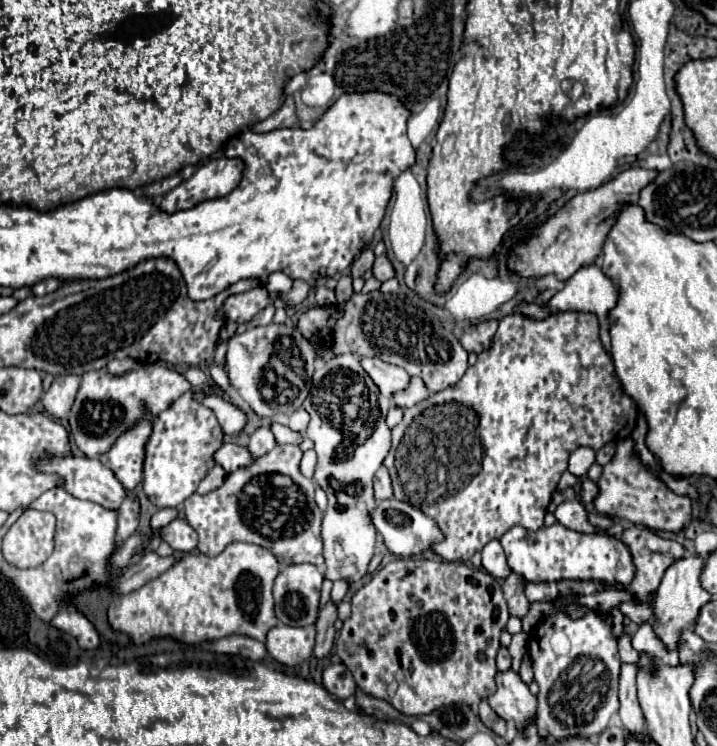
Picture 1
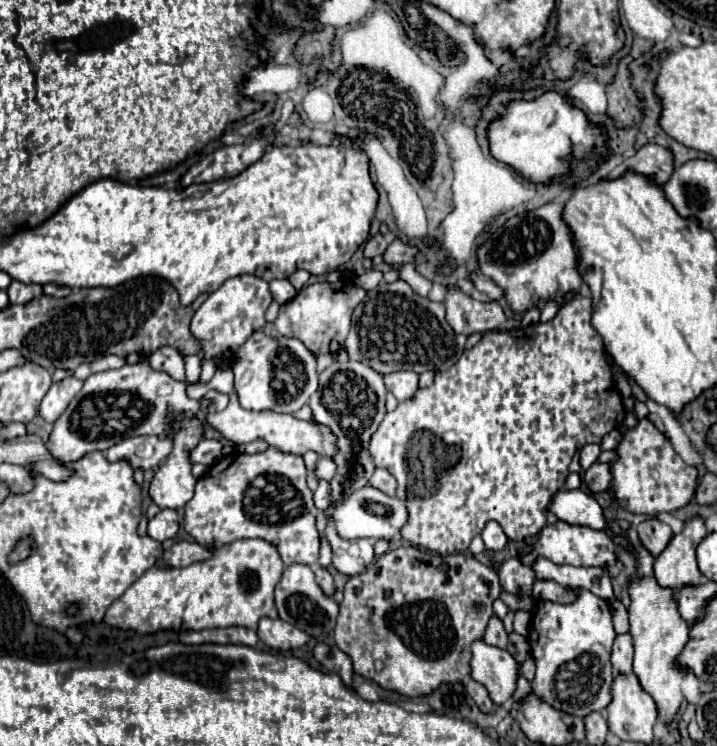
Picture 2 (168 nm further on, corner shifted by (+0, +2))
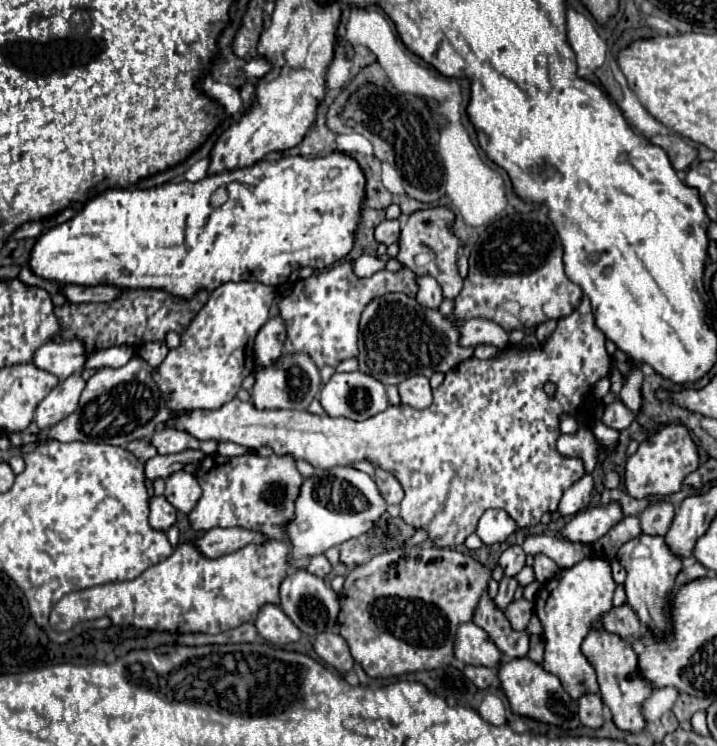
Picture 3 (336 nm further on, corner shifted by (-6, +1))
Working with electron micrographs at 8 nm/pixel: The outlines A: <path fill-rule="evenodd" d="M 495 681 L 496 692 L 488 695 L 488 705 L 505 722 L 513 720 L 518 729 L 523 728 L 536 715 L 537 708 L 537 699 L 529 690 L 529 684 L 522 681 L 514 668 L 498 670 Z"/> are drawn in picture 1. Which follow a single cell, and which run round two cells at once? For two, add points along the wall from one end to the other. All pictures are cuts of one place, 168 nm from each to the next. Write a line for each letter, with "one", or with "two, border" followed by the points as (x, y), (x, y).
A: one

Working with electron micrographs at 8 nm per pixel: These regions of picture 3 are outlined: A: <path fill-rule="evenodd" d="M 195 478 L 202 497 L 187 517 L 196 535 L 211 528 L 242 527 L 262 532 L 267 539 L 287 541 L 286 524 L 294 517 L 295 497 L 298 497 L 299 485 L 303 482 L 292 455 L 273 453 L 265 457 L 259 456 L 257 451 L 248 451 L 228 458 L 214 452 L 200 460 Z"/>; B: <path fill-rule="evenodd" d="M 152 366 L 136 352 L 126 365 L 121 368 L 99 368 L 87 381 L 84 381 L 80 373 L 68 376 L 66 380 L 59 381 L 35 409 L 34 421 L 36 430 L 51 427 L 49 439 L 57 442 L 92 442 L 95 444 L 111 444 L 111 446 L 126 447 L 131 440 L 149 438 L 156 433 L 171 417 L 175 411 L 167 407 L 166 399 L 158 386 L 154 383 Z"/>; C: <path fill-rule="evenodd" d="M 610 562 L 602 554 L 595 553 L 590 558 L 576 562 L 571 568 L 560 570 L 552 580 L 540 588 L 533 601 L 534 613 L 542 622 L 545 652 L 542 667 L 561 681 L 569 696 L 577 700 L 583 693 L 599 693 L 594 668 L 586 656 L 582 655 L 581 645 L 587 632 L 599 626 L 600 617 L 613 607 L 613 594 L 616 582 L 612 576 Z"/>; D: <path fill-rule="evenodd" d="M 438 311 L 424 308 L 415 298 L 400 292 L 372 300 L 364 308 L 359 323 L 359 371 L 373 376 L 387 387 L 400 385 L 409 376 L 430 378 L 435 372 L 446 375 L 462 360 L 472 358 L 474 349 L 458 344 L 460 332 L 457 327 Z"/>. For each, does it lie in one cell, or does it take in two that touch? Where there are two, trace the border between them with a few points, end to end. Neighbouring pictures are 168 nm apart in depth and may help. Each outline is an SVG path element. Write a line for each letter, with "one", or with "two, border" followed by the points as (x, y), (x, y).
A: one
B: two, border (86, 381), (79, 395), (76, 407), (61, 420), (50, 426)
C: one
D: one

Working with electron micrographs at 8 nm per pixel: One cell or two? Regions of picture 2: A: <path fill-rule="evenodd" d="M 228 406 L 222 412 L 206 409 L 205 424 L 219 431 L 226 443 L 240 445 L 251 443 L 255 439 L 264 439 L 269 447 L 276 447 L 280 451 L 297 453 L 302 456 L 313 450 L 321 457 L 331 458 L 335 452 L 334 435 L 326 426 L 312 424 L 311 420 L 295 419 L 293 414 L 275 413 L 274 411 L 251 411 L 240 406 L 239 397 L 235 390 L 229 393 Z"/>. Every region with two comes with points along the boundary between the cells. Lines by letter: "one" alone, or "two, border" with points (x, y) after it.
A: one

